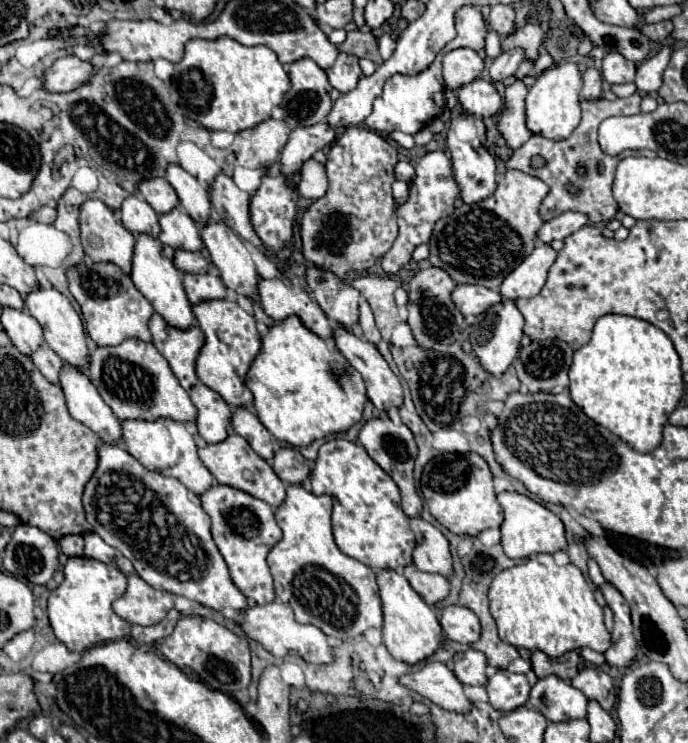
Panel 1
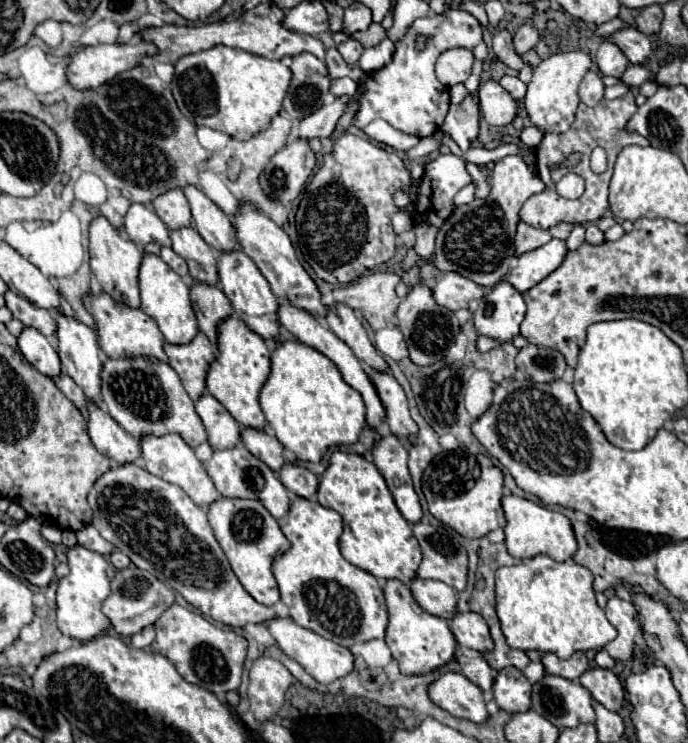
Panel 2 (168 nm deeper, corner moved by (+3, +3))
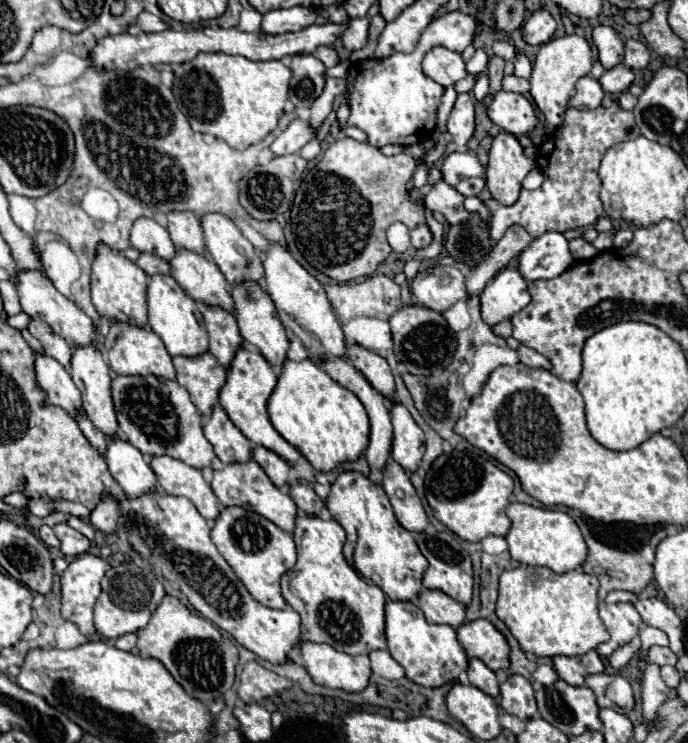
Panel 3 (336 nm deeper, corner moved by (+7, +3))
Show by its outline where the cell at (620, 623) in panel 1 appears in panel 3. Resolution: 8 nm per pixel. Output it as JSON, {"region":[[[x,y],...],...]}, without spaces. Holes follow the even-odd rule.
{"region":[[[601,602],[599,616],[601,616],[603,624],[607,626],[607,632],[611,634],[611,638],[607,642],[603,642],[595,648],[595,652],[601,658],[609,658],[617,648],[629,644],[631,638],[637,636],[639,628],[643,624],[641,616],[633,608],[633,604],[627,604],[627,602],[617,602],[617,604]]]}

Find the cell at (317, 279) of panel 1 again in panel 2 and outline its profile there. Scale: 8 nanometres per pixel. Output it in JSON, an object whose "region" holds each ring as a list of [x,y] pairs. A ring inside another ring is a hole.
{"region":[[[345,304],[329,306],[329,314],[327,314],[325,322],[353,350],[353,354],[363,364],[367,364],[375,372],[387,372],[389,370],[389,364],[373,348],[373,344],[367,338],[367,332],[365,332],[363,324],[359,322],[357,314],[351,308],[347,308]]]}

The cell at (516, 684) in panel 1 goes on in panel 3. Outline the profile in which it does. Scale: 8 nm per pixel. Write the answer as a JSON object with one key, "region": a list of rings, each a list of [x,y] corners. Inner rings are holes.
{"region":[[[513,674],[499,688],[501,688],[499,706],[507,714],[513,714],[513,716],[517,716],[521,720],[529,720],[529,718],[537,716],[533,688],[531,688],[529,680],[525,680],[519,674]]]}

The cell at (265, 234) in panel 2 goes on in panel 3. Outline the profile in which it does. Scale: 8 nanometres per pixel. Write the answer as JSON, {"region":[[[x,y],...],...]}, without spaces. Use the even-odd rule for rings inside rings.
{"region":[[[269,242],[267,250],[263,252],[263,270],[267,292],[273,298],[283,324],[291,328],[301,338],[301,342],[311,350],[313,354],[311,360],[319,364],[319,358],[325,354],[345,358],[345,336],[331,310],[323,286],[291,256],[291,252],[285,246],[277,242]]]}

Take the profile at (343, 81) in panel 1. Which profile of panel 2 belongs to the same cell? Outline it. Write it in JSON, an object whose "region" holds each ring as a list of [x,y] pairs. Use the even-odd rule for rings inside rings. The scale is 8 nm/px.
{"region":[[[349,38],[349,40],[343,42],[341,46],[337,46],[337,50],[341,52],[341,56],[345,58],[345,62],[347,62],[349,66],[355,66],[357,60],[359,60],[359,56],[361,56],[361,52],[363,52],[363,46],[361,46],[357,40]]]}

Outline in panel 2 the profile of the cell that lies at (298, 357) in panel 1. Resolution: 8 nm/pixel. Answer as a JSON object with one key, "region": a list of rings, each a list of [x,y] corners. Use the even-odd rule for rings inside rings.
{"region":[[[281,342],[277,350],[271,354],[271,376],[261,390],[261,408],[267,418],[267,428],[277,436],[277,440],[291,452],[297,454],[299,460],[309,460],[319,464],[323,454],[329,448],[341,444],[355,444],[359,440],[361,430],[365,428],[365,404],[357,390],[353,390],[339,374],[337,366],[323,356],[321,352],[305,346],[301,342]]]}

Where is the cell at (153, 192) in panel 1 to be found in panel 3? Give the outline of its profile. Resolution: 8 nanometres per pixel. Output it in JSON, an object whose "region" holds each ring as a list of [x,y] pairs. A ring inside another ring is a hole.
{"region":[[[189,210],[167,212],[167,232],[177,248],[189,248],[193,252],[205,254],[203,230],[199,218]]]}

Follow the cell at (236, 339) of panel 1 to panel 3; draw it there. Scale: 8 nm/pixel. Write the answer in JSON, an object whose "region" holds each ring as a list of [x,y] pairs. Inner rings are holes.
{"region":[[[243,344],[233,362],[227,368],[227,380],[219,390],[219,404],[225,408],[229,420],[257,446],[265,446],[273,452],[277,452],[281,458],[285,458],[287,462],[295,462],[301,454],[297,448],[293,448],[289,442],[285,442],[277,430],[271,426],[269,416],[267,416],[267,398],[273,392],[277,384],[277,374],[275,368],[265,360],[265,356],[261,356],[255,348]]]}

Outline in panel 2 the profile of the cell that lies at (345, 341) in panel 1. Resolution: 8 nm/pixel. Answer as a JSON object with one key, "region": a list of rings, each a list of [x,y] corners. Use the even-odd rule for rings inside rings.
{"region":[[[369,372],[371,382],[375,384],[381,402],[385,404],[387,410],[387,422],[391,432],[397,438],[405,438],[407,444],[411,446],[415,436],[417,436],[417,424],[409,416],[407,408],[407,398],[399,382],[389,374],[389,372]]]}

